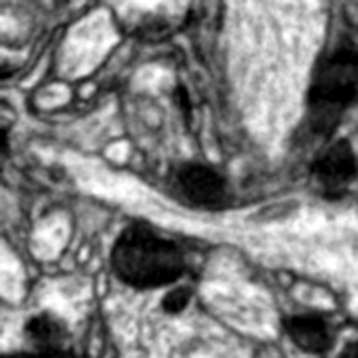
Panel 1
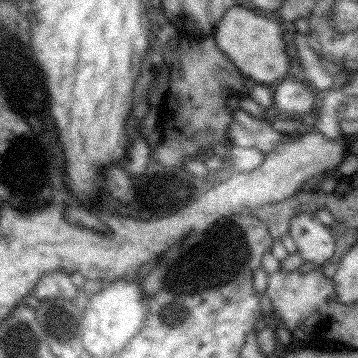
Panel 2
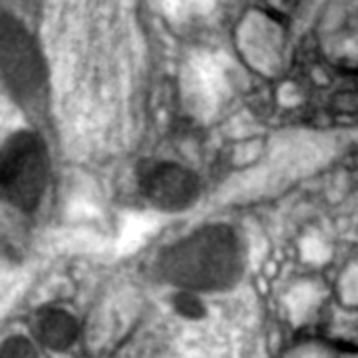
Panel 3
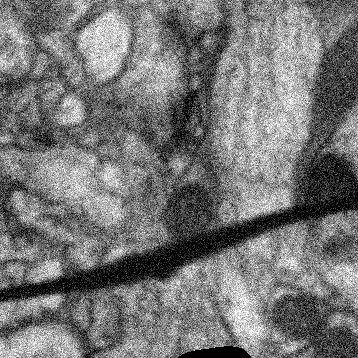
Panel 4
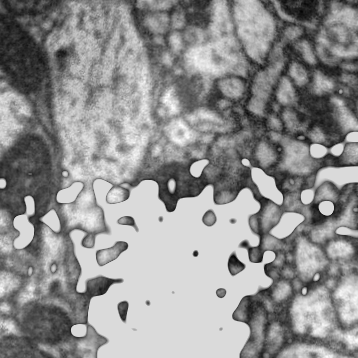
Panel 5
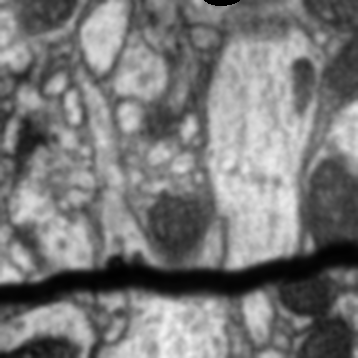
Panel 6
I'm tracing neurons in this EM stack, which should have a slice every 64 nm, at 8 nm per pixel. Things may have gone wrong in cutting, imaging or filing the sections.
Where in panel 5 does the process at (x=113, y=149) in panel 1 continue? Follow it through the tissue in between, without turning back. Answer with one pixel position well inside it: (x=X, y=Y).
(x=265, y=153)

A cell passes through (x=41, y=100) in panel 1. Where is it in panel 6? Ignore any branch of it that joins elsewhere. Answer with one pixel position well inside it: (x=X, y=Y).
(x=74, y=107)

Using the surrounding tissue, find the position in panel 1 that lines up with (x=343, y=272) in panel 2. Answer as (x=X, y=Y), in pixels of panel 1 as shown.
(x=20, y=276)

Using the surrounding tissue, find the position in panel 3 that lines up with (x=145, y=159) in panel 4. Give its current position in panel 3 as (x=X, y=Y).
(x=223, y=137)

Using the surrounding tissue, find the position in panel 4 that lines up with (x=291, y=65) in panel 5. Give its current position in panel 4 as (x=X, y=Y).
(x=61, y=80)

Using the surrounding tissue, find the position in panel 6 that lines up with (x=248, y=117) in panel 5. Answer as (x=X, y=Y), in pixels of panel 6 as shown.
(x=111, y=150)

